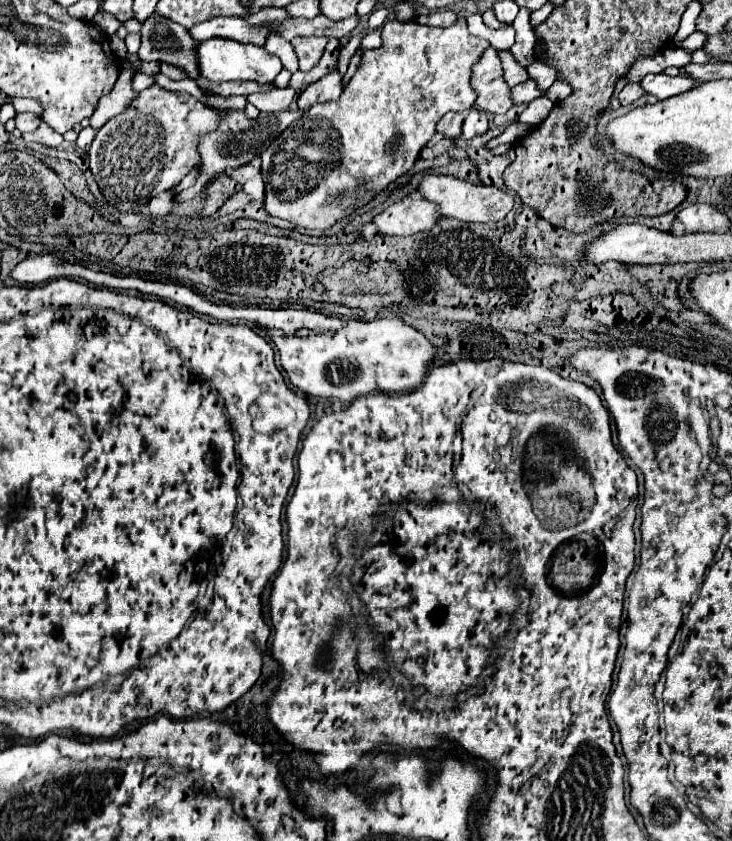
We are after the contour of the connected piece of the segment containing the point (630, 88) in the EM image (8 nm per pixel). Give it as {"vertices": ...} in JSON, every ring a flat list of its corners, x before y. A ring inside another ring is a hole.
{"vertices":[[626,83,626,87,618,93,618,101,620,105,630,105,636,99,640,99,644,95,644,89,638,83]]}

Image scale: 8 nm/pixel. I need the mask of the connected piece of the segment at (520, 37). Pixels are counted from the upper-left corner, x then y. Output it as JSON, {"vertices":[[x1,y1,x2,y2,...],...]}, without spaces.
{"vertices":[[525,7,519,9,519,12,512,23,515,28,515,43,512,45,512,53,514,57,520,61,522,67,528,67,534,61,534,45,536,45,536,37,530,25,531,11]]}

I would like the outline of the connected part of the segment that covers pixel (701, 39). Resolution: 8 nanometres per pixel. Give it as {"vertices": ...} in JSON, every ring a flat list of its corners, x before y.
{"vertices":[[694,31,690,37,686,37,680,47,686,47,686,49,702,49,704,43,706,43,706,33,700,33,700,31]]}

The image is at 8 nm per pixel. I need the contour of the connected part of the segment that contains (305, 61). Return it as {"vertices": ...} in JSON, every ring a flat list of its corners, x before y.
{"vertices":[[294,37,292,39,302,73,308,73,320,61,326,43,328,43,328,37]]}

